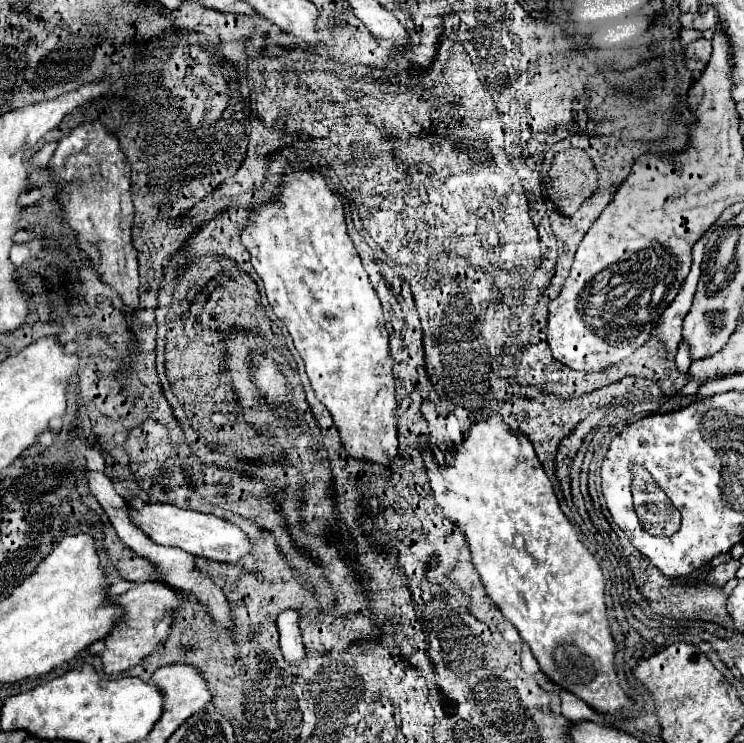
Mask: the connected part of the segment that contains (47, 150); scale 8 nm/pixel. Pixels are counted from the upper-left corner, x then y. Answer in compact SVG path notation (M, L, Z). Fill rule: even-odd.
M48 143L48 145L44 145L36 155L32 155L32 159L30 159L32 167L46 169L48 163L50 163L50 159L52 159L52 155L54 155L54 149L56 149L56 143Z

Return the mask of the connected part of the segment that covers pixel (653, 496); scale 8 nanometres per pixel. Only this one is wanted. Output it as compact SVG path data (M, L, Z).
M640 465L632 469L632 495L634 495L634 509L642 523L642 527L650 535L674 535L680 529L680 513L670 503L666 493L660 491L652 475Z

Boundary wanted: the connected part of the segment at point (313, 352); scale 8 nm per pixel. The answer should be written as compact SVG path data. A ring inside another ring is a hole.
M306 163L284 167L280 191L268 201L254 207L248 215L248 225L240 233L242 245L250 253L250 261L264 283L268 303L274 313L286 323L300 357L306 363L316 399L330 411L340 441L350 457L390 467L398 455L396 439L396 399L392 361L388 357L388 331L384 327L382 305L368 281L360 257L348 237L344 223L342 201L326 187L320 173Z

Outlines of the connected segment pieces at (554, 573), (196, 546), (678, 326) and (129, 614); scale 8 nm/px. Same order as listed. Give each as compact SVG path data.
M490 413L488 419L476 421L470 427L460 445L450 449L452 453L444 459L444 465L436 461L432 451L418 449L436 503L442 507L444 517L464 533L472 551L472 563L482 577L486 593L528 643L542 673L578 695L596 711L616 713L630 709L632 701L622 691L614 671L616 645L606 619L604 577L600 565L580 543L574 525L562 513L552 483L546 477L532 443L524 435L512 433L498 413Z
M146 503L142 509L134 509L130 505L130 519L136 527L142 529L144 535L150 535L150 539L158 545L172 545L180 547L190 555L206 557L220 563L236 563L240 557L248 555L252 551L252 543L248 537L232 523L216 517L216 515L204 515L196 511L184 511L176 505L164 505L164 503Z
M708 231L694 245L692 269L690 269L688 277L684 279L674 303L670 303L670 307L662 313L662 323L658 325L658 341L664 347L666 359L672 359L672 361L678 353L678 345L680 345L680 339L682 339L682 321L684 321L686 313L690 311L690 305L692 305L692 297L694 297L696 283L698 283L698 277L700 277L700 263L702 263L702 255L704 255L704 245L706 245L710 235L712 235L712 231Z
M146 581L138 583L136 589L130 589L122 595L112 595L110 603L122 607L122 619L114 625L110 635L104 637L106 649L100 653L102 659L102 669L108 675L122 673L134 665L138 665L162 639L170 633L170 609L176 603L176 593L170 589L164 581Z

